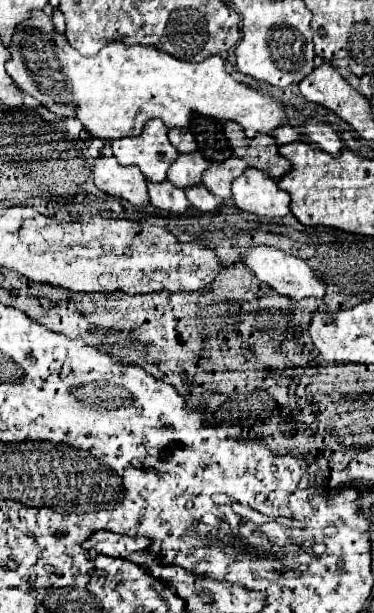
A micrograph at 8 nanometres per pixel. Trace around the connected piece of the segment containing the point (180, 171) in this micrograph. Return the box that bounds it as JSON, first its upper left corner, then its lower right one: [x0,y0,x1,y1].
[167,150,209,188]

